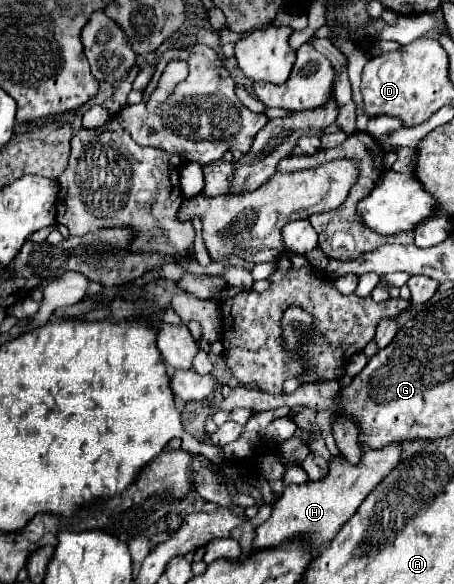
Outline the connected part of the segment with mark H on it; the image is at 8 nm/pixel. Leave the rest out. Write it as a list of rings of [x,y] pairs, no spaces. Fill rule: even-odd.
[[[396,442],[390,446],[384,446],[382,450],[370,450],[362,446],[362,462],[358,466],[346,462],[342,454],[330,460],[328,474],[322,480],[306,482],[306,484],[288,484],[280,500],[276,502],[272,516],[256,528],[254,538],[254,550],[274,548],[286,540],[292,540],[296,536],[304,536],[310,540],[314,548],[320,548],[322,544],[330,542],[342,524],[358,510],[358,506],[366,500],[366,496],[390,474],[398,462],[404,458],[404,444]]]

